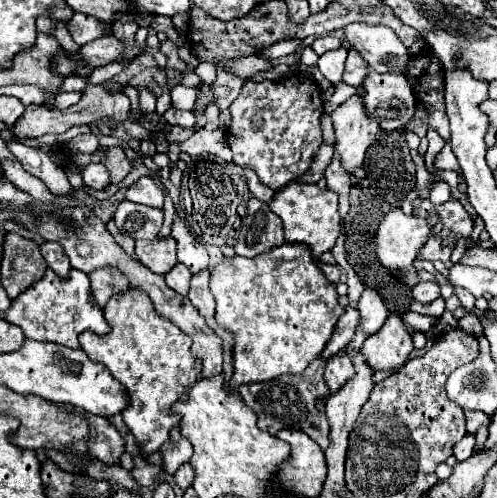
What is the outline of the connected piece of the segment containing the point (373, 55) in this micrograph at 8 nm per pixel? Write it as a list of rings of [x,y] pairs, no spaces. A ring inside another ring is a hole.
[[[352,23],[344,27],[346,41],[378,73],[408,73],[410,53],[394,31],[384,25]]]

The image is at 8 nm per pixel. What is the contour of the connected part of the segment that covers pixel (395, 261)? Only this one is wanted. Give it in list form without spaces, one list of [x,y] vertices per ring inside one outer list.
[[[392,205],[392,209],[378,225],[372,241],[378,261],[388,269],[410,267],[416,259],[418,247],[422,247],[428,233],[430,225],[426,223],[426,219],[406,215],[400,207]]]

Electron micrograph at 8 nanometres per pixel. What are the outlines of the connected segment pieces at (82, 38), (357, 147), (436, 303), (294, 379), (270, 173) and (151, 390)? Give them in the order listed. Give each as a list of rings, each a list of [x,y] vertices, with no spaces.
[[[74,13],[66,25],[68,25],[68,31],[70,31],[74,43],[78,43],[78,45],[86,45],[86,43],[94,41],[96,37],[102,37],[102,35],[98,35],[96,17],[90,17],[86,13]]]
[[[358,87],[358,93],[346,99],[330,117],[336,129],[336,151],[340,153],[344,169],[352,173],[362,165],[366,149],[380,131],[376,119],[366,113],[362,87]]]
[[[438,297],[434,299],[432,303],[418,303],[418,301],[412,301],[412,311],[416,313],[422,313],[422,315],[432,315],[432,317],[440,317],[444,313],[444,297]]]
[[[314,359],[310,367],[302,375],[284,375],[266,383],[248,383],[240,385],[238,391],[246,403],[256,415],[258,415],[258,427],[270,435],[276,435],[280,429],[300,429],[308,433],[322,449],[328,447],[328,421],[324,415],[324,405],[330,395],[326,383],[324,383],[324,359]]]
[[[308,73],[276,81],[248,79],[238,99],[230,105],[232,127],[228,129],[228,145],[232,149],[234,163],[254,169],[260,181],[274,191],[286,187],[310,169],[322,145],[322,111],[322,91]]]
[[[128,289],[126,293],[114,295],[104,309],[104,317],[110,331],[106,335],[90,331],[78,335],[80,347],[94,363],[106,365],[114,379],[122,379],[130,399],[128,407],[122,411],[124,423],[136,437],[142,453],[152,455],[166,443],[170,429],[180,423],[180,419],[170,413],[170,407],[200,379],[200,361],[190,353],[190,339],[174,327],[174,323],[162,319],[140,291]]]

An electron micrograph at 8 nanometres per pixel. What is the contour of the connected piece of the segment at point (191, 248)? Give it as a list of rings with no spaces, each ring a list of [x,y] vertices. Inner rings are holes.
[[[176,213],[174,217],[174,225],[172,225],[172,237],[178,243],[178,261],[184,263],[192,273],[198,273],[200,269],[208,267],[208,253],[206,249],[194,241],[194,237],[190,235],[186,221],[180,213]]]

